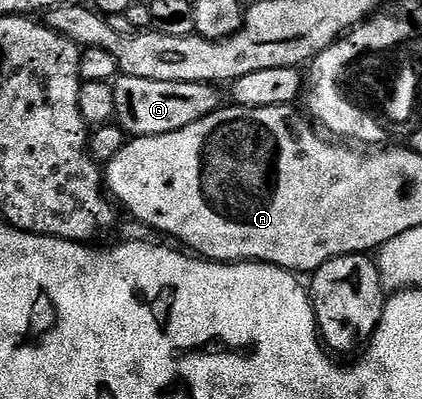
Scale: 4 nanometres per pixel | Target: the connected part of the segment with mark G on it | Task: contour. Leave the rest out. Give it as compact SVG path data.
M119 74L113 80L114 118L113 122L126 132L127 136L163 135L176 133L192 121L200 121L217 111L220 100L209 83L189 83L188 81L148 81L144 77Z

